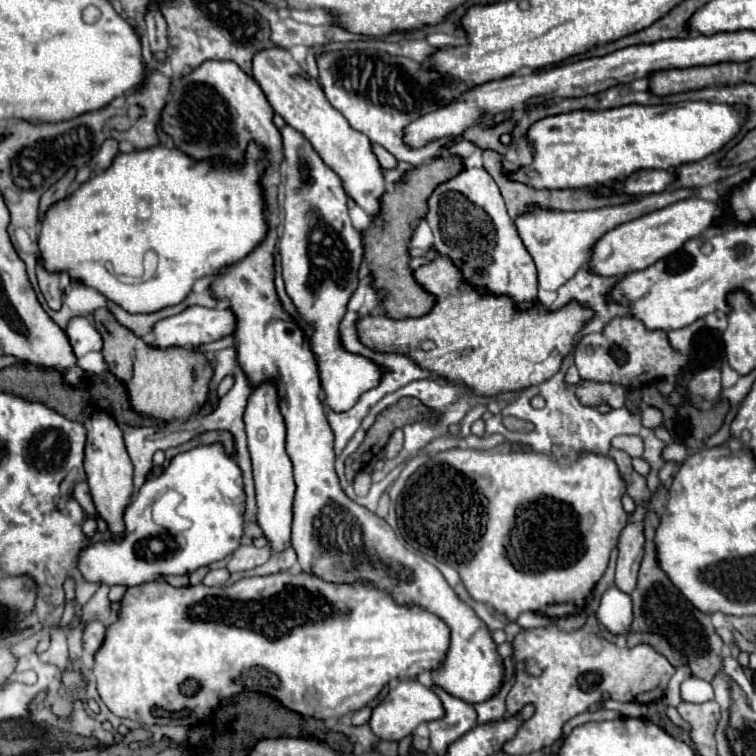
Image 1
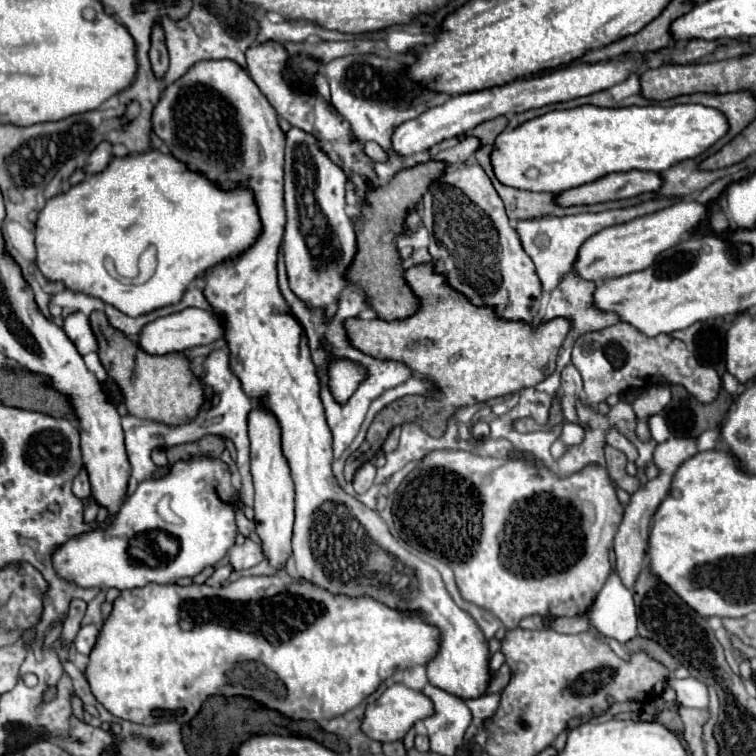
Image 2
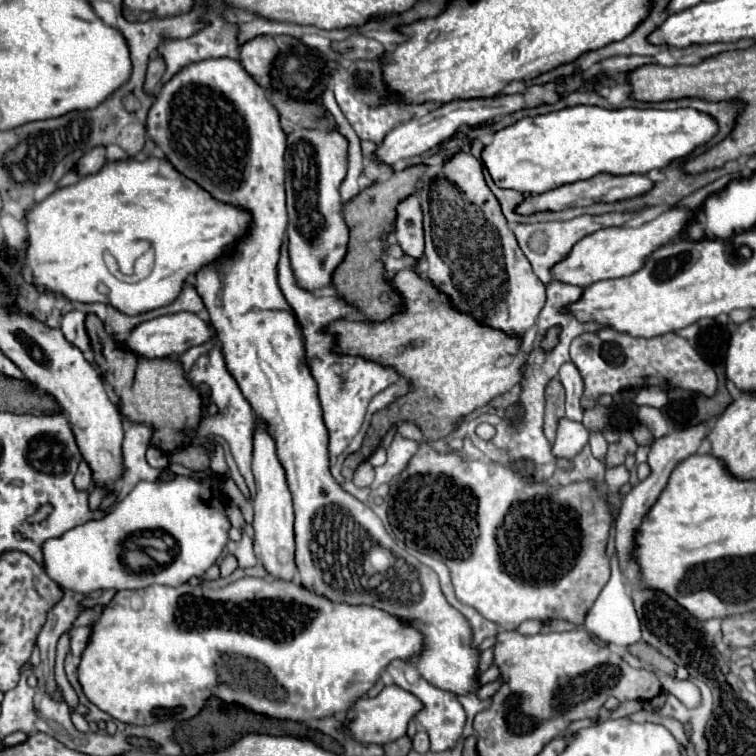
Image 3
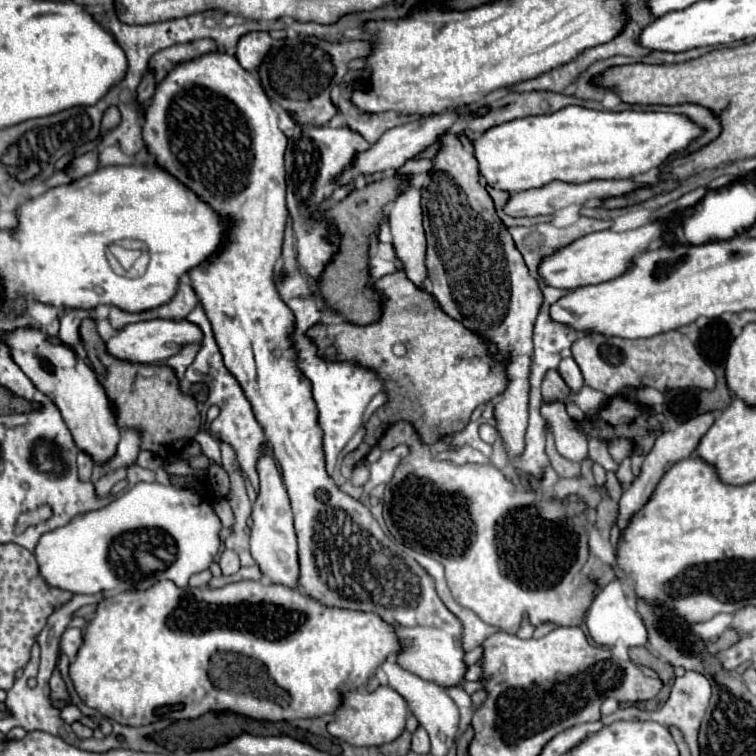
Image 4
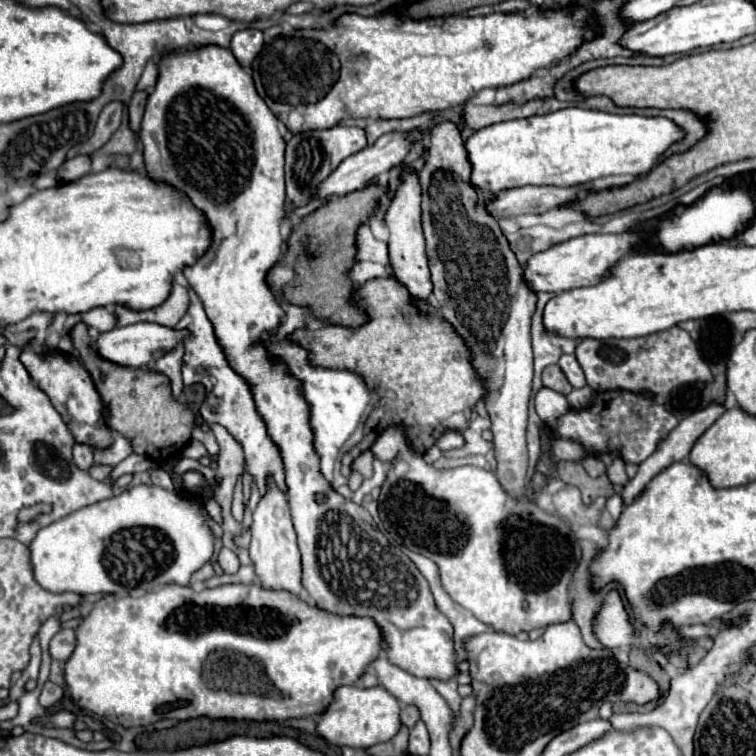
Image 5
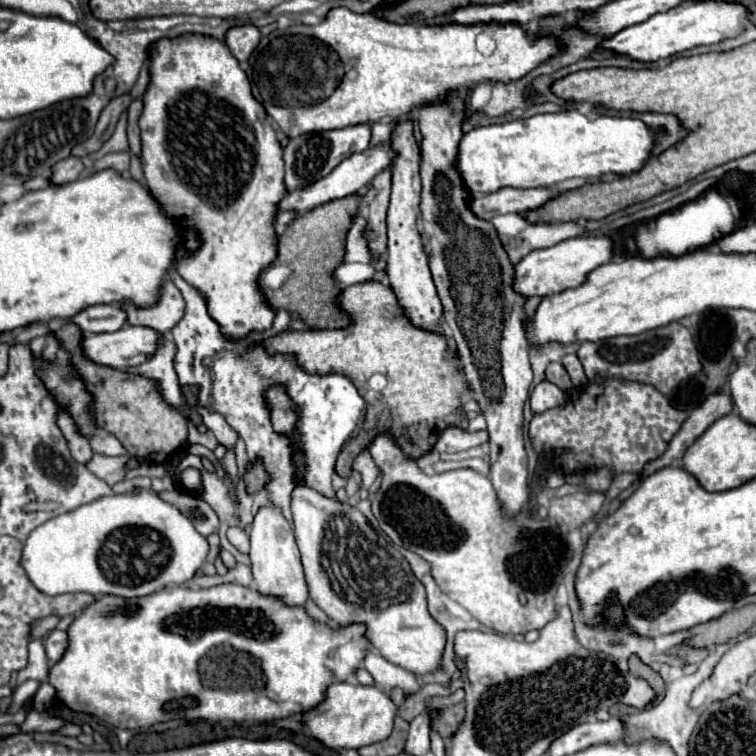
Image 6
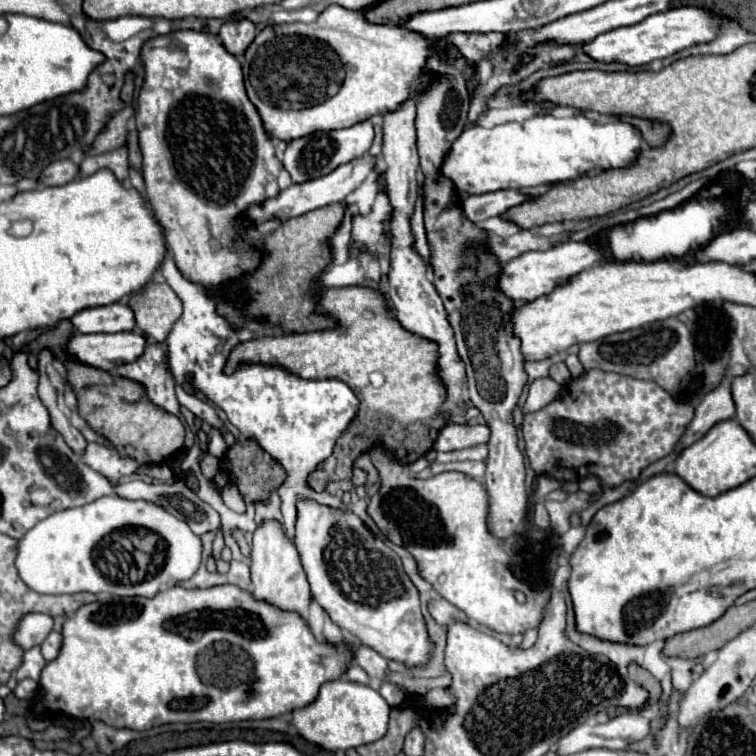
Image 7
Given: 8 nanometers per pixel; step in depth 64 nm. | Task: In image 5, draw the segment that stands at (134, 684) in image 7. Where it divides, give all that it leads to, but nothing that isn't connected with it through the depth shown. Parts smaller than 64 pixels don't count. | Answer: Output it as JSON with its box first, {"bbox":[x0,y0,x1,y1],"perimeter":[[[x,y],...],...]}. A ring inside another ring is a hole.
{"bbox":[64,584,384,728],"perimeter":[[[166,584],[160,590],[146,592],[144,596],[132,598],[132,596],[114,596],[108,594],[102,600],[98,600],[92,608],[92,612],[82,618],[80,626],[76,628],[76,650],[66,660],[64,666],[64,678],[70,690],[72,700],[110,722],[116,722],[120,726],[132,728],[132,726],[146,726],[154,724],[164,718],[174,720],[190,720],[198,716],[210,716],[210,718],[236,718],[236,720],[292,720],[302,716],[318,716],[322,714],[328,704],[332,702],[334,690],[340,686],[352,686],[356,680],[362,678],[370,662],[378,658],[380,650],[384,648],[382,630],[378,630],[378,624],[370,616],[336,616],[322,608],[310,606],[298,596],[286,592],[286,590],[266,590],[258,584],[224,584],[218,588],[204,588],[200,592],[192,590],[190,586],[178,586],[178,584]]]}

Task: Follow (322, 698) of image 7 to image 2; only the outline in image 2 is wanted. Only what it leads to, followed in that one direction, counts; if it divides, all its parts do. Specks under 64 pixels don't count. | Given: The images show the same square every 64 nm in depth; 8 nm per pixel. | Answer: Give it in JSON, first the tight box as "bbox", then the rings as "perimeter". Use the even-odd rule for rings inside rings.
{"bbox":[362,684,434,742],"perimeter":[[[392,684],[374,704],[366,706],[366,716],[362,720],[362,730],[368,738],[378,742],[394,742],[402,740],[404,734],[418,722],[434,714],[434,704],[420,690],[408,688],[404,684]]]}

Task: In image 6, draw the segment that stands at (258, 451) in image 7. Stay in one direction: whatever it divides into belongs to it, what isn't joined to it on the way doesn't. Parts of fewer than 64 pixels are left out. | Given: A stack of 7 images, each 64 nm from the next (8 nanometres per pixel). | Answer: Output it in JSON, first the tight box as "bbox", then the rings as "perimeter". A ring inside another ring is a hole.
{"bbox":[246,464,268,492],"perimeter":[[[260,464],[250,466],[250,470],[246,472],[246,484],[248,484],[248,492],[262,490],[266,482],[268,482],[268,474],[264,472],[264,468],[262,468]]]}

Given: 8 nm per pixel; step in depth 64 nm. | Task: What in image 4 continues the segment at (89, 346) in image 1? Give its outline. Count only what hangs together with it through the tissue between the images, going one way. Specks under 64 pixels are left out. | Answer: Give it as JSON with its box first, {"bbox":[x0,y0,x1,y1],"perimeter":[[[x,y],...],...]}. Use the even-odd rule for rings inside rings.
{"bbox":[60,310,86,346],"perimeter":[[[68,310],[60,320],[60,340],[68,346],[80,346],[80,322],[86,318],[86,310]]]}

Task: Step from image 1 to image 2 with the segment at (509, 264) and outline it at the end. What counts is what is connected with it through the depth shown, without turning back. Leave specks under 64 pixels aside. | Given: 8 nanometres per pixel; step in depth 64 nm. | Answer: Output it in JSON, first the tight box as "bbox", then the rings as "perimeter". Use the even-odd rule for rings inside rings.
{"bbox":[422,166,542,322],"perimeter":[[[480,166],[456,168],[442,176],[428,194],[422,198],[422,218],[424,226],[430,232],[430,254],[436,266],[436,272],[448,278],[448,284],[462,292],[476,306],[494,306],[496,314],[504,320],[526,320],[532,322],[540,310],[542,286],[538,282],[534,262],[522,250],[516,230],[510,226],[504,204],[494,190],[488,174]]]}

